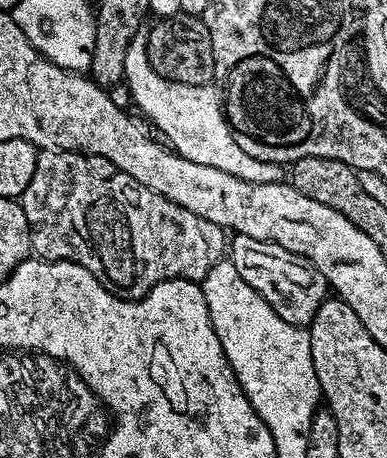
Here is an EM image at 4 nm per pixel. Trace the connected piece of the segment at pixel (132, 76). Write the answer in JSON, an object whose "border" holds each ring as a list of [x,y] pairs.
{"border":[[[136,35],[129,44],[123,83],[127,85],[131,103],[140,107],[143,115],[147,118],[149,116],[156,123],[155,131],[182,158],[190,158],[190,162],[202,162],[202,166],[233,172],[238,178],[252,184],[275,184],[281,179],[281,165],[250,158],[250,154],[246,154],[246,150],[234,142],[234,134],[224,115],[221,93],[217,89],[215,92],[211,83],[179,84],[162,78],[162,74],[150,66],[147,35]]]}

